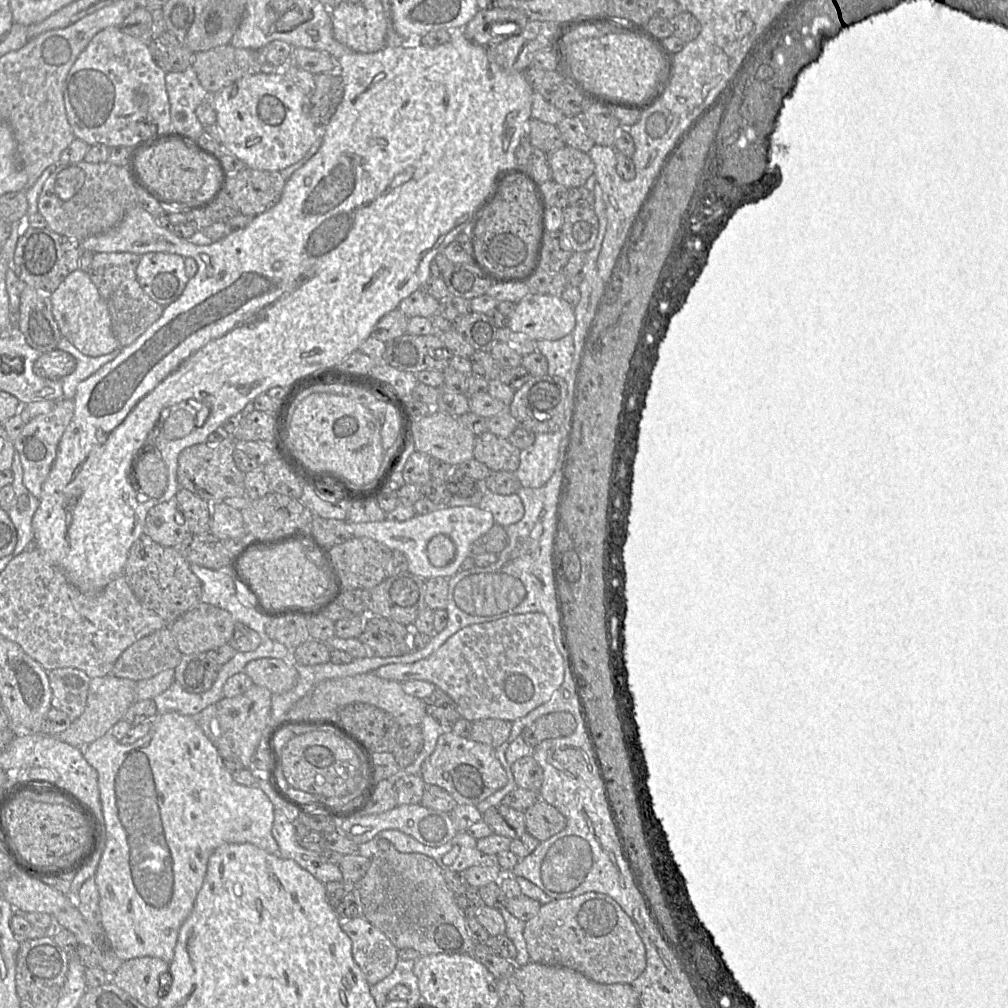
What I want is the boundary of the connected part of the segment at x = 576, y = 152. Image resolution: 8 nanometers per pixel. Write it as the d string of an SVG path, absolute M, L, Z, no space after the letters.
M564 145L546 153L551 179L564 187L584 187L586 180L594 173L594 163L588 152Z

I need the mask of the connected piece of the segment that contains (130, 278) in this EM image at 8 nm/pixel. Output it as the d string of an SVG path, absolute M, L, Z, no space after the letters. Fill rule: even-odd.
M130 252L95 253L87 272L108 307L112 331L121 348L134 343L164 311L164 307L153 301L137 280L136 269L140 260L141 255Z

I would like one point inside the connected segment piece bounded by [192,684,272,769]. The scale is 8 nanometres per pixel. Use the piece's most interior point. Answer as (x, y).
(235, 726)

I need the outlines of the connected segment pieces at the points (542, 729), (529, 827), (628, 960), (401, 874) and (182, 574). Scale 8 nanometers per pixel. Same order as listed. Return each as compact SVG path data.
M558 711L540 716L525 727L521 737L531 748L551 738L562 738L571 735L577 727L574 716L566 711Z
M543 800L524 811L526 832L542 842L559 833L566 825L566 818Z
M587 892L552 900L525 922L531 962L574 970L598 984L631 984L644 971L646 953L630 917L610 896Z
M387 839L378 841L378 851L353 889L361 903L362 916L384 933L397 949L412 948L422 955L473 954L475 942L467 927L467 918L457 904L457 896L448 887L444 871L431 857L420 853L401 853Z
M144 533L129 549L123 575L139 602L145 608L159 615L166 621L167 625L171 625L189 609L201 602L201 582L192 572L190 563L180 554L177 548L162 546Z

